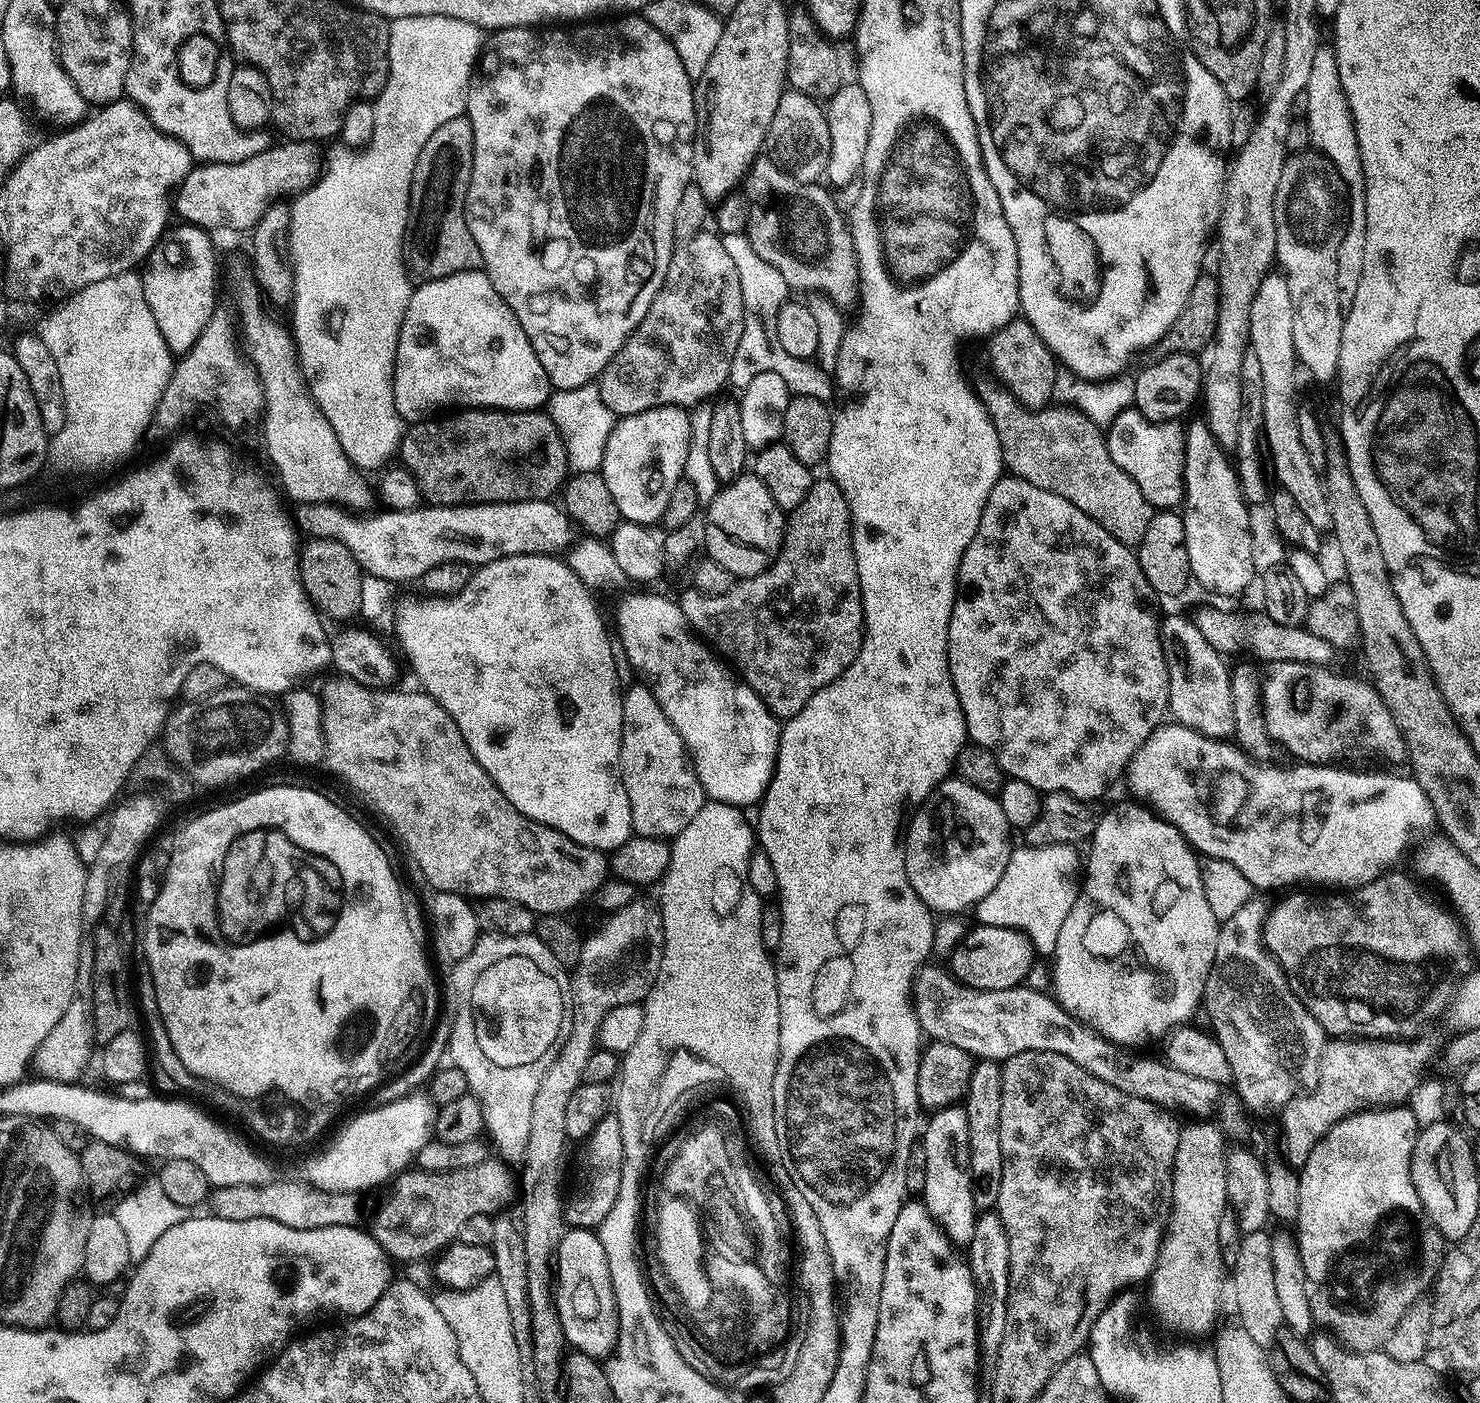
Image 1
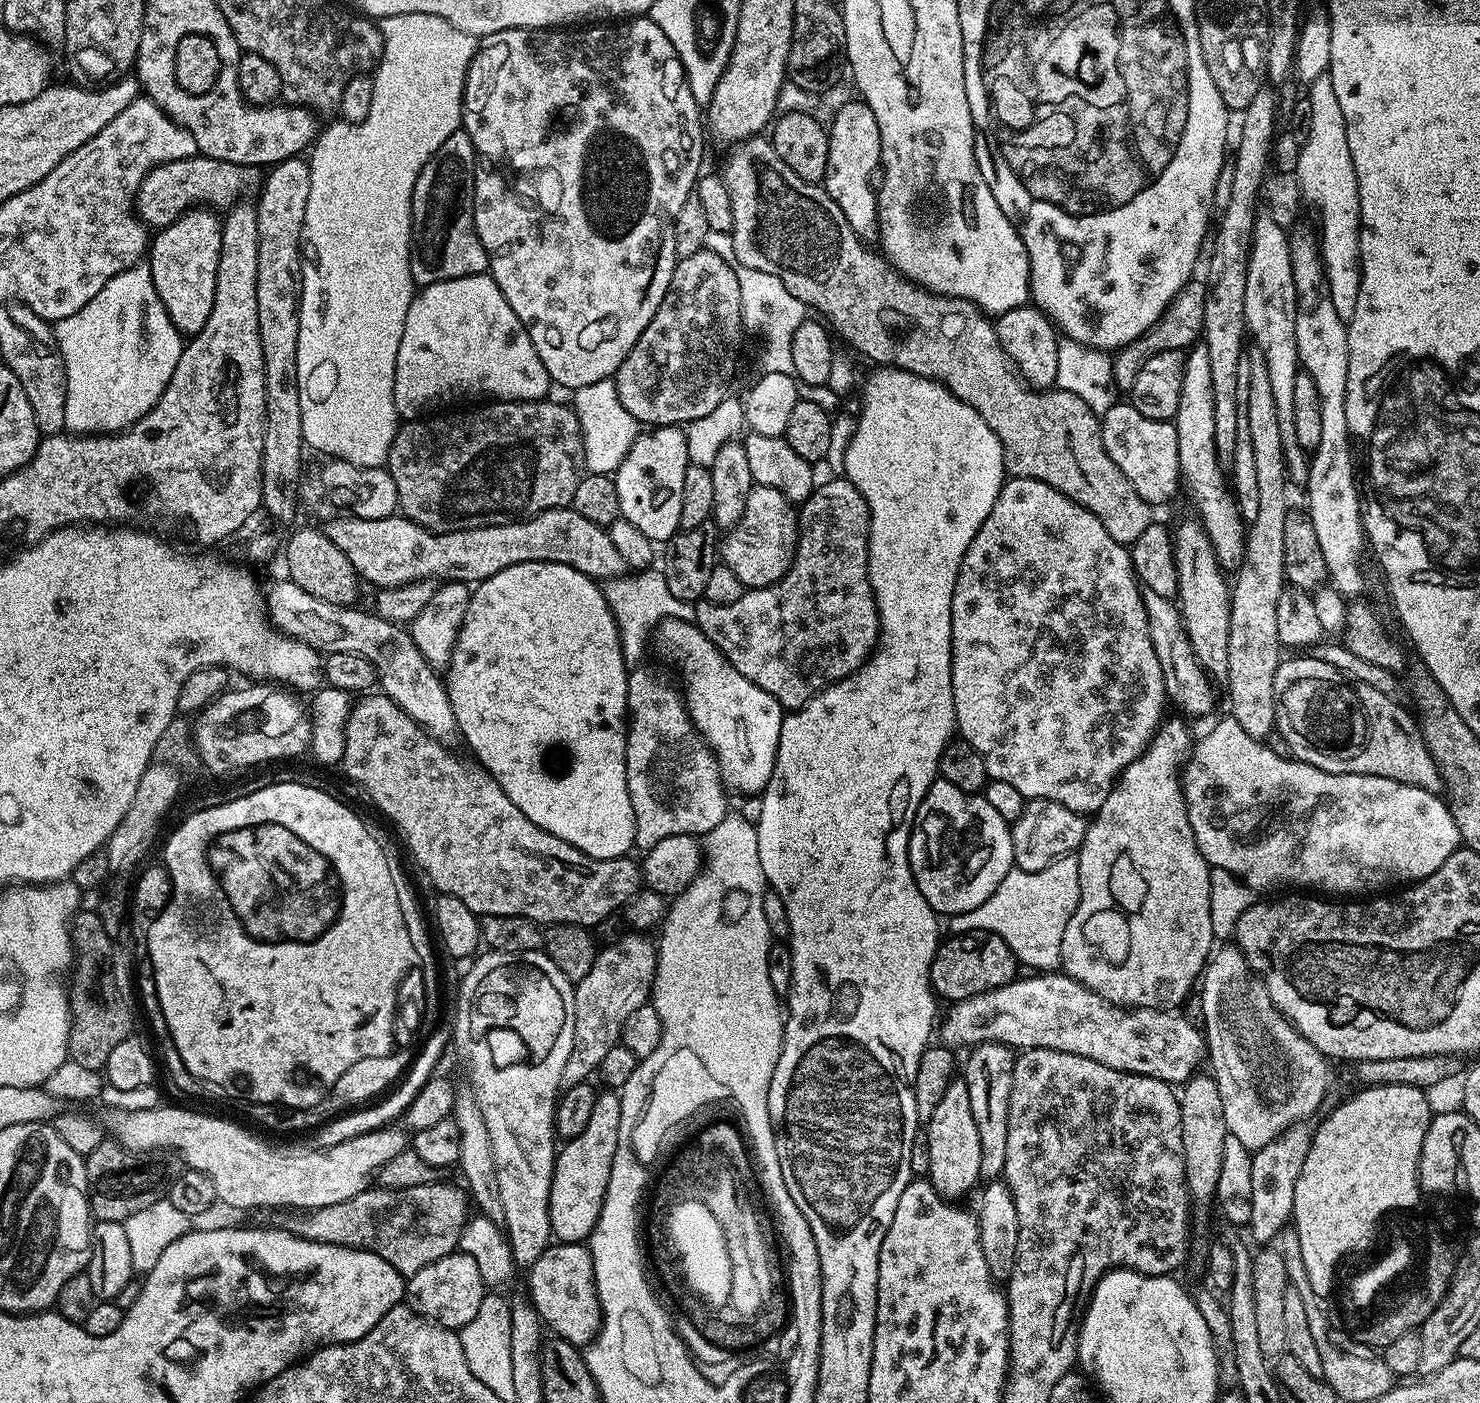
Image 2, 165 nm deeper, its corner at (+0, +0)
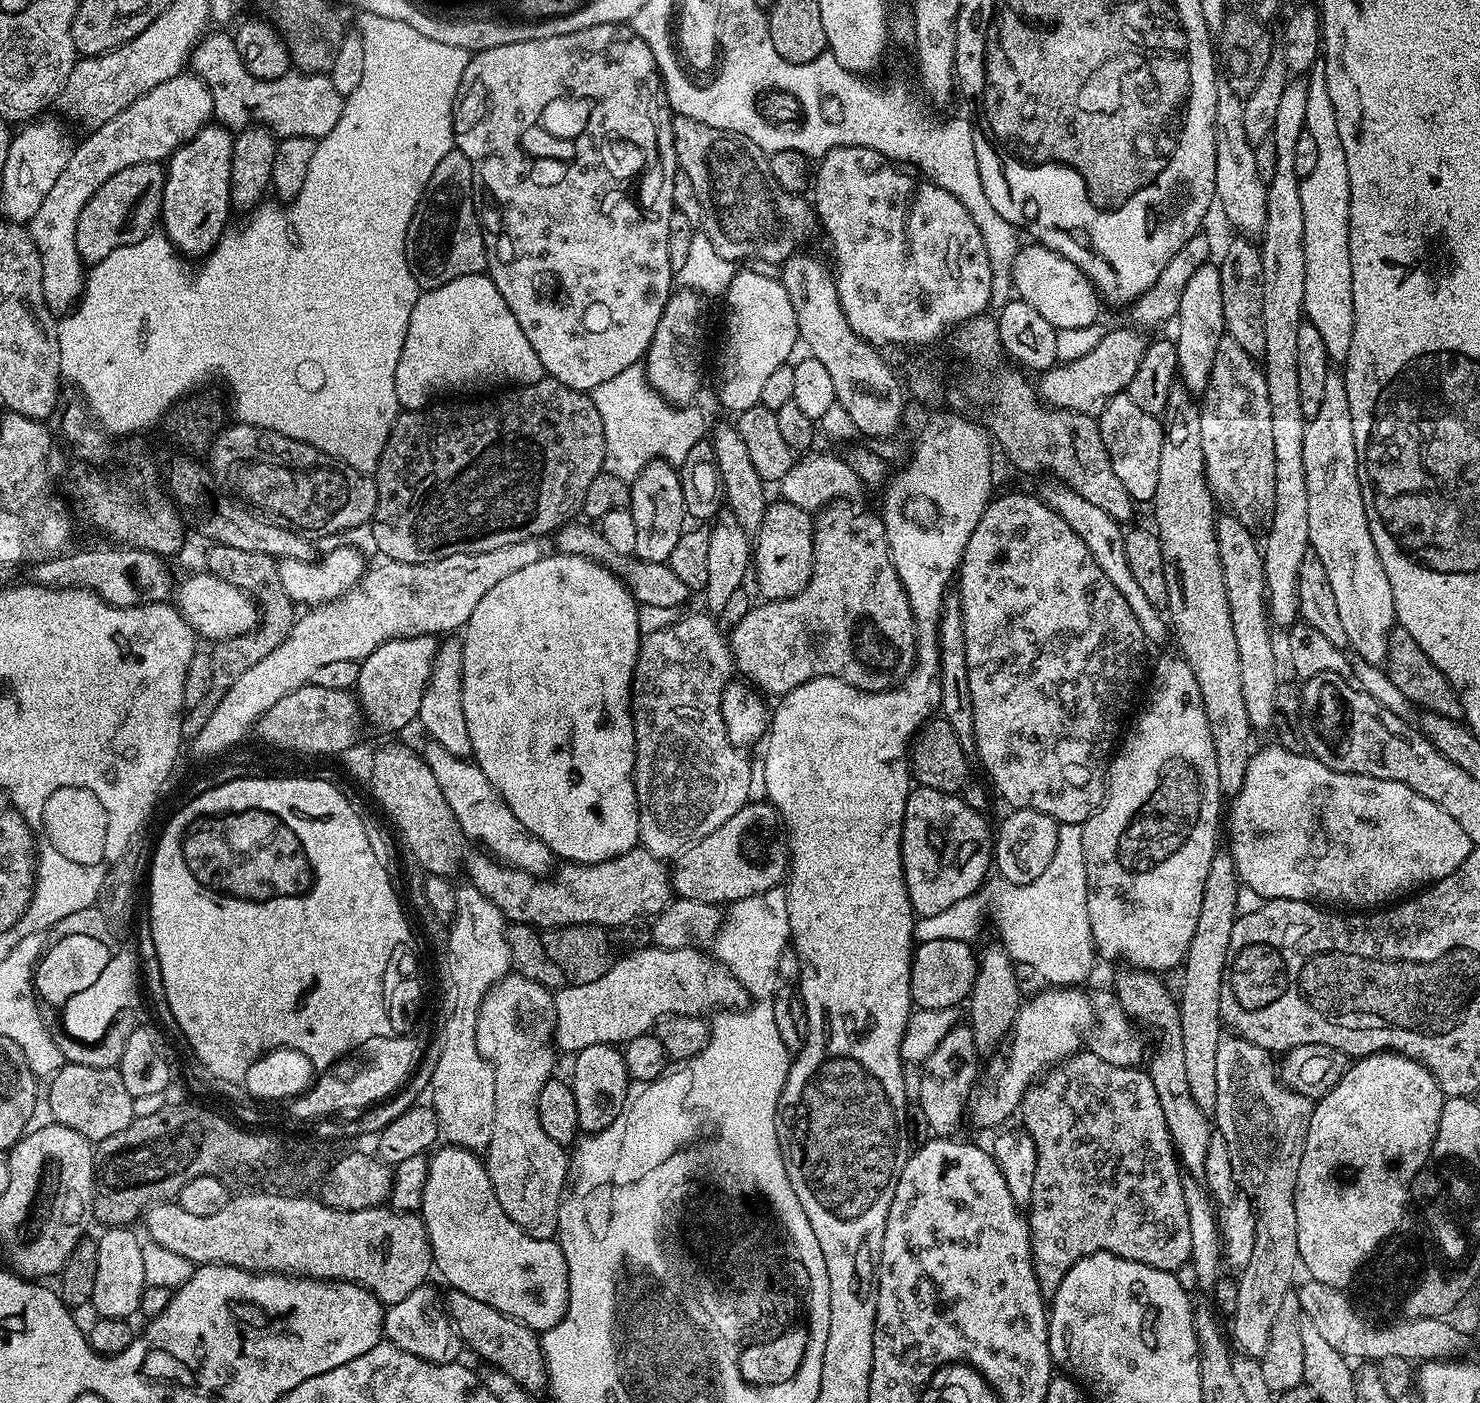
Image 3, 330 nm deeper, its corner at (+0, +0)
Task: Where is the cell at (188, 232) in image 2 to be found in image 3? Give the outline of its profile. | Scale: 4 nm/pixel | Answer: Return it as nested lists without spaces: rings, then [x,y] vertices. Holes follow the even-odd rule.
[[[212,122],[198,134],[194,134],[190,142],[172,153],[166,161],[160,207],[162,231],[177,252],[185,257],[207,256],[229,227],[228,212],[233,211],[230,194],[233,139],[233,133],[229,129]]]

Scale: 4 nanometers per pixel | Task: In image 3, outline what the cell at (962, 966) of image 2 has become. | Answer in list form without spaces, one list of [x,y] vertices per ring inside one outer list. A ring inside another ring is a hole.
[[[938,938],[934,942],[922,940],[915,945],[910,970],[910,994],[917,1009],[956,1008],[971,997],[978,963],[977,949],[972,949],[972,946],[969,941],[954,938]]]

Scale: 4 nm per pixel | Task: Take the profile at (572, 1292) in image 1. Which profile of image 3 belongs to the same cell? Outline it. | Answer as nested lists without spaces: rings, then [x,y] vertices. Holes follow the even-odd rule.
[[[443,1147],[431,1153],[424,1197],[418,1209],[428,1231],[435,1271],[444,1275],[449,1289],[486,1302],[486,1306],[512,1316],[537,1334],[549,1332],[568,1312],[568,1267],[559,1243],[555,1239],[535,1240],[509,1218],[494,1194],[485,1161],[477,1153]]]

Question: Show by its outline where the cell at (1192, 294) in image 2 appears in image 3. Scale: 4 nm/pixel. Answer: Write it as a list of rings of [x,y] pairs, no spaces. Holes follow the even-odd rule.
[[[1127,327],[1116,328],[1113,332],[1105,331],[1101,341],[1088,354],[1083,354],[1082,358],[1068,363],[1060,362],[1055,368],[1049,368],[1039,377],[1039,395],[1054,408],[1099,413],[1112,397],[1121,395],[1127,389],[1130,378],[1134,378],[1134,370],[1138,370],[1138,362],[1142,362],[1142,354],[1150,343],[1143,331]]]

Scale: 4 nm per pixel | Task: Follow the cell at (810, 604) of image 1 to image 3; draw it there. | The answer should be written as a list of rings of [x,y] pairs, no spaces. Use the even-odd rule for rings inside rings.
[[[837,498],[831,504],[824,505],[815,513],[812,526],[812,537],[814,538],[814,562],[812,563],[812,577],[808,579],[808,584],[796,596],[791,596],[785,600],[770,600],[760,602],[760,605],[749,607],[747,614],[742,618],[742,622],[731,625],[730,647],[735,667],[744,676],[749,676],[754,683],[765,688],[768,692],[773,692],[776,698],[784,696],[790,690],[810,682],[814,678],[829,676],[838,678],[855,688],[861,688],[867,692],[886,692],[899,685],[912,671],[918,655],[918,641],[916,638],[916,619],[912,613],[912,607],[908,601],[906,590],[898,578],[898,574],[892,565],[892,555],[890,546],[886,538],[886,526],[879,515],[876,516],[868,508],[863,508],[852,498]]]

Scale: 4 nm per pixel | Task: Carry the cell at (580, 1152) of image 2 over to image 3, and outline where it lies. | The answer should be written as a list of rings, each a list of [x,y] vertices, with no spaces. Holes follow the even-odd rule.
[[[614,1044],[586,1046],[575,1053],[570,1083],[574,1090],[574,1103],[578,1105],[581,1133],[606,1130],[622,1111],[630,1085],[623,1051]]]

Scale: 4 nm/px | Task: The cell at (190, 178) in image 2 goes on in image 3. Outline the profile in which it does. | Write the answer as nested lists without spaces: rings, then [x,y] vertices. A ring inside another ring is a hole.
[[[143,160],[134,166],[126,166],[126,170],[118,170],[118,174],[106,178],[106,182],[98,186],[90,202],[82,206],[82,214],[78,214],[76,245],[85,265],[91,266],[105,260],[116,248],[130,246],[146,238],[157,227],[165,175],[163,163]]]

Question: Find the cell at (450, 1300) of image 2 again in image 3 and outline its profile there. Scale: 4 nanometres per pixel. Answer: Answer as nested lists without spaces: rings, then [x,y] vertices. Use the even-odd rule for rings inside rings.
[[[431,1283],[418,1286],[418,1290],[406,1294],[402,1302],[387,1309],[384,1331],[391,1343],[418,1358],[431,1360],[434,1364],[447,1364],[459,1357],[456,1355],[459,1354],[461,1345],[458,1343],[456,1329],[447,1314],[445,1301],[431,1288]]]

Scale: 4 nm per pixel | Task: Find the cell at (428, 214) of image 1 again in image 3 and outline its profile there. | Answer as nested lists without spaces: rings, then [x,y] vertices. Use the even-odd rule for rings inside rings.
[[[458,150],[450,151],[430,174],[420,205],[406,234],[408,265],[420,290],[437,288],[454,278],[479,276],[487,269],[488,251],[480,227],[478,204],[474,199],[474,173],[470,158]]]

